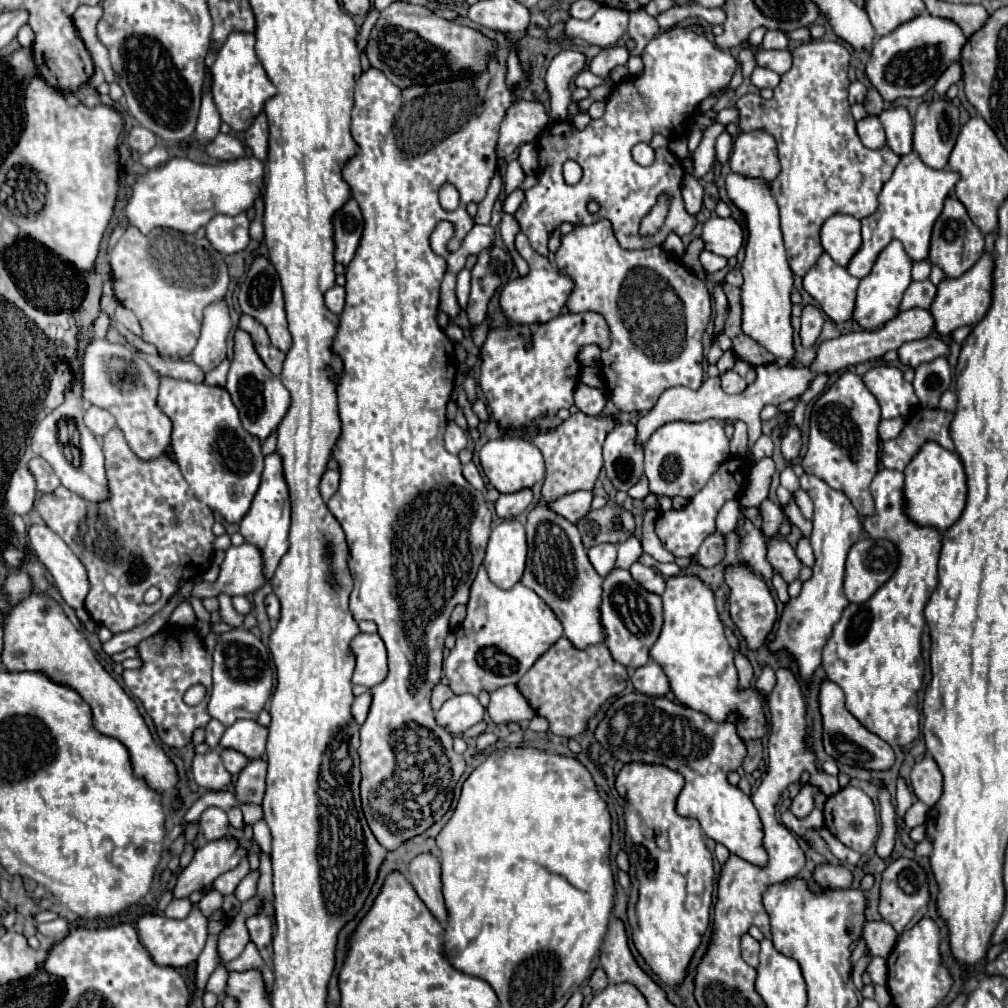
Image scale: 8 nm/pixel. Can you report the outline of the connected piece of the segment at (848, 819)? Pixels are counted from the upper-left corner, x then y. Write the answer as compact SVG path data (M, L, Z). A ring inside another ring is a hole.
M853 786L839 790L837 794L827 798L823 812L825 812L827 830L835 838L839 838L847 848L863 854L875 844L875 840L877 840L877 812L875 812L873 800L863 790L853 788Z

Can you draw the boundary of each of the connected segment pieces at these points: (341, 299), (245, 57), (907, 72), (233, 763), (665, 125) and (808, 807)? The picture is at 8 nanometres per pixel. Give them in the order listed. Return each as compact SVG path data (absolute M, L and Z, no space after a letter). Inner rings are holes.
M333 286L331 290L327 290L325 294L325 304L331 312L341 314L345 308L345 288L343 286Z
M233 32L221 50L217 52L215 64L211 68L213 74L213 100L221 114L221 120L227 122L235 132L243 132L251 126L253 118L259 116L265 108L265 102L275 96L275 88L269 82L261 62L255 54L255 36L247 32Z
M919 14L913 20L901 24L891 34L875 40L871 60L867 64L867 76L877 92L887 102L895 102L901 96L925 96L937 82L937 78L955 62L961 60L961 50L967 38L961 28L949 20L929 14Z
M223 748L221 750L221 760L225 764L225 768L231 772L231 774L239 774L241 768L245 768L245 764L249 762L245 754L237 752L237 750L229 750L229 748Z
M671 28L659 36L655 36L643 50L641 54L645 62L645 70L629 80L619 82L611 96L607 98L607 108L605 114L599 120L591 120L587 128L577 130L573 122L563 120L561 124L551 124L545 128L545 132L539 138L539 170L537 170L537 184L529 190L525 190L525 200L521 202L519 210L515 212L515 220L521 226L521 232L529 238L533 250L541 256L547 256L547 240L549 234L559 228L563 222L571 224L595 224L603 218L607 218L613 224L613 232L621 248L625 250L635 250L635 248L649 248L649 246L661 246L665 242L665 236L669 232L677 232L679 236L685 236L693 230L695 226L695 216L689 216L683 206L681 198L681 180L683 180L683 164L681 160L669 152L667 148L657 148L655 150L655 162L647 168L641 168L633 158L631 158L631 148L637 142L651 142L655 134L663 136L683 136L687 130L689 118L695 114L699 104L711 96L713 90L719 90L731 82L733 72L737 70L737 60L727 52L717 48L707 36L697 36L689 32L689 28ZM565 160L577 160L583 168L583 178L575 186L567 186L561 176L561 166ZM661 194L669 194L671 204L669 204L669 214L665 218L665 224L659 228L657 234L653 236L641 236L639 234L639 224L641 220L651 212L651 208L657 204ZM597 200L601 210L597 214L587 212L587 202Z
M805 784L801 788L801 792L793 798L793 806L791 806L791 812L799 818L805 818L813 808L815 808L815 794L819 794L821 790L813 784Z

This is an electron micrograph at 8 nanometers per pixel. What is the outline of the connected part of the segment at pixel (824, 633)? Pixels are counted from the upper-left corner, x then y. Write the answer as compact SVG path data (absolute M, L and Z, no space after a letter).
M803 474L801 488L809 494L809 498L815 504L811 546L813 546L817 560L813 566L813 576L807 582L803 582L801 594L785 606L781 624L777 630L777 638L773 642L769 642L769 648L771 650L787 648L799 664L799 674L805 680L809 680L811 674L815 672L815 668L821 664L821 650L833 632L833 626L837 624L837 620L841 618L841 612L849 604L849 600L843 594L845 558L847 558L849 548L861 536L861 516L857 514L855 506L851 504L851 500L847 498L845 492L831 488L827 482L823 482L817 476Z

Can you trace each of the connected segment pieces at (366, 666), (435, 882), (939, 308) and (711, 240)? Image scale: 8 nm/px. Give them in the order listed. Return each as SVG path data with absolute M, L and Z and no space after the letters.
M359 634L351 648L357 656L357 666L353 672L353 684L363 684L367 688L373 688L381 684L389 672L387 664L387 648L381 636L375 634Z
M431 852L415 856L409 862L407 878L413 884L419 898L431 910L431 914L439 922L445 922L447 920L447 908L443 904L443 894L441 894L441 862L439 862L439 858L433 856Z
M985 252L979 258L979 262L971 270L967 270L963 276L945 278L937 286L937 298L929 310L935 318L935 330L941 336L947 336L955 328L961 328L961 326L975 326L987 314L991 306L991 292L993 292L993 268L995 268L993 256Z
M715 216L705 222L701 238L705 242L705 250L731 258L741 250L745 232L733 216L729 216L729 218Z

